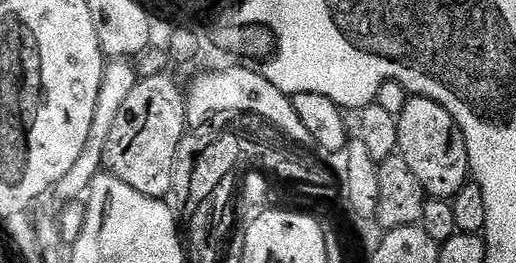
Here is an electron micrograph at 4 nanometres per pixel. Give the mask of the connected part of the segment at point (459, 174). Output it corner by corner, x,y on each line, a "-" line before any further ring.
412,96
398,117
398,154
414,170
425,193
437,200
452,200
469,183
468,151
462,130
438,102
425,96

